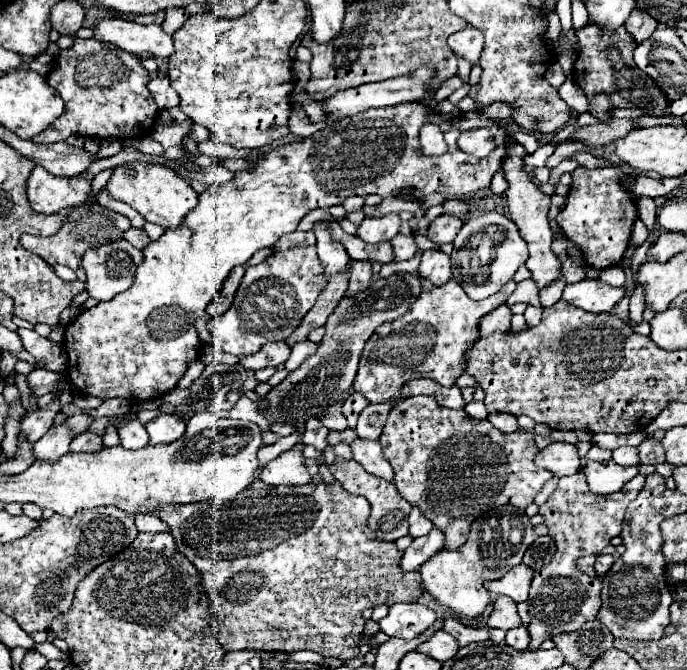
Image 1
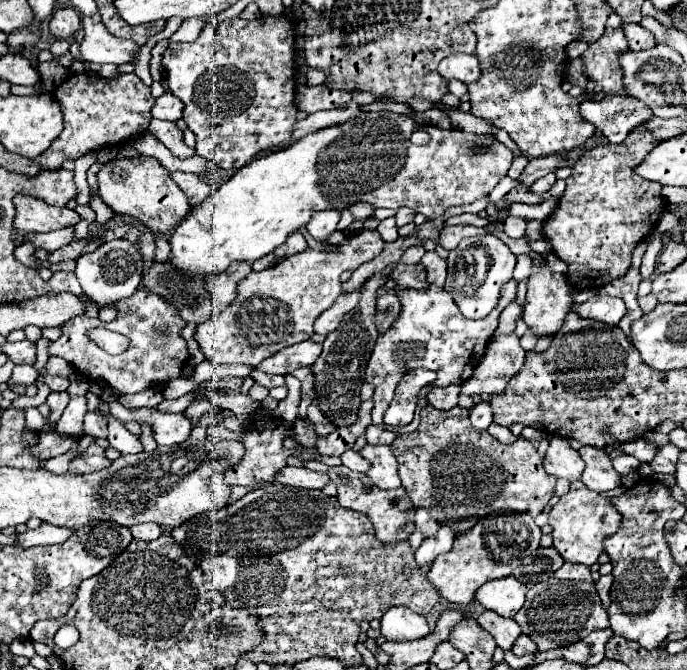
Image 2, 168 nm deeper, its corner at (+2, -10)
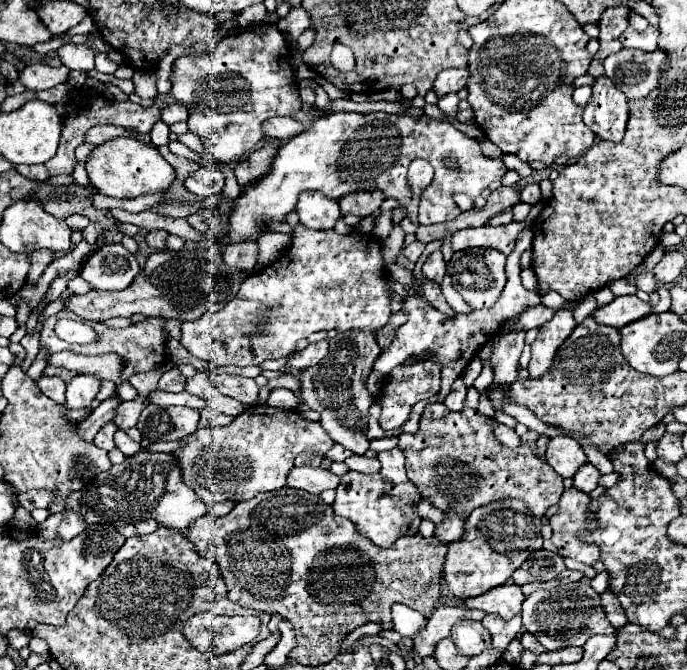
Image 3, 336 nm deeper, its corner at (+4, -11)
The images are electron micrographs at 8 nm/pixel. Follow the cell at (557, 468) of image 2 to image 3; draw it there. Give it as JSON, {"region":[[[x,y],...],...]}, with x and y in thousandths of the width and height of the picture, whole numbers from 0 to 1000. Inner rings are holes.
{"region":[[[806,652],[795,667],[795,691],[815,712],[836,712],[836,706],[853,691],[853,679],[833,652]]]}

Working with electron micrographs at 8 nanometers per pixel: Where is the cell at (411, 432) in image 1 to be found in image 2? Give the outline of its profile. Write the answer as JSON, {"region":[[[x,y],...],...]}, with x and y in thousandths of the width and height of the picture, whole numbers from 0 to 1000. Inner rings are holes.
{"region":[[[620,606],[617,612],[611,612],[608,642],[597,648],[579,648],[568,669],[579,687],[585,728],[606,758],[620,758],[623,764],[678,764],[678,773],[667,773],[661,779],[640,776],[643,785],[652,782],[667,797],[684,791],[690,779],[696,779],[696,773],[705,773],[716,761],[751,761],[783,770],[798,746],[806,740],[809,713],[792,704],[789,684],[771,657],[754,654],[751,663],[728,663],[707,642],[687,639],[681,627],[681,612],[670,606],[658,609],[655,615],[640,615],[629,606]]]}

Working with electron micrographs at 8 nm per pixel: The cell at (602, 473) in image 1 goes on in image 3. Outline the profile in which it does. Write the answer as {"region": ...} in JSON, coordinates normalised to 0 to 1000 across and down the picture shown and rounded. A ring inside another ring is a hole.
{"region":[[[859,691],[847,694],[844,703],[838,703],[838,727],[844,733],[850,733],[850,736],[859,736],[862,730],[868,730],[870,727],[870,715],[873,715],[873,706]]]}

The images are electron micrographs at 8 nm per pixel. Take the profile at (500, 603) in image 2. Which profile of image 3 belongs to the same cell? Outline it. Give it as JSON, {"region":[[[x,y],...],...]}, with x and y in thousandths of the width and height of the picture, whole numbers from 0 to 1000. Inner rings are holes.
{"region":[[[734,870],[716,882],[707,882],[705,888],[678,894],[675,903],[681,909],[702,909],[707,915],[722,915],[731,924],[745,924],[748,918],[757,915],[760,897],[763,897],[763,888],[757,876],[748,870]]]}

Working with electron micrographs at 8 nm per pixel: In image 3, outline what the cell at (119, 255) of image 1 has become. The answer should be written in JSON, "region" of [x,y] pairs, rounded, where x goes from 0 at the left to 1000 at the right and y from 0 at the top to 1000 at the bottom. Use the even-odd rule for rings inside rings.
{"region":[[[148,366],[140,378],[128,381],[116,413],[125,416],[137,431],[172,434],[186,428],[201,410],[204,399],[192,378],[180,366]]]}

